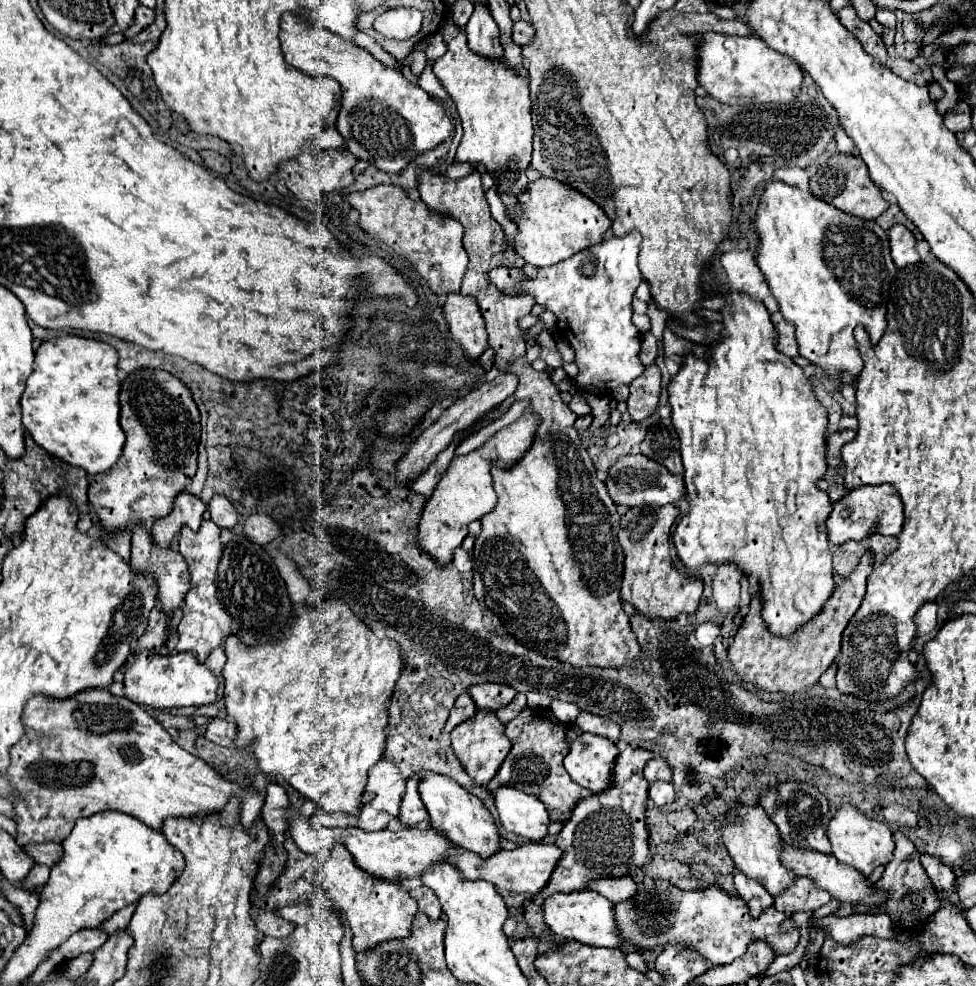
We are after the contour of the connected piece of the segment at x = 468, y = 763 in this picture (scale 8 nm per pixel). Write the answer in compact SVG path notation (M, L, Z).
M478 710L472 718L464 720L462 724L458 724L452 730L452 750L458 756L458 760L464 766L464 770L468 772L468 776L478 786L486 786L492 780L492 776L496 776L500 764L508 756L508 752L510 752L510 740L506 738L504 726L494 716L494 712Z

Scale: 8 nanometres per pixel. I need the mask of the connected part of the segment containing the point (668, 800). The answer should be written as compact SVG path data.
M654 782L650 784L650 798L656 806L666 806L674 802L674 786L670 782Z

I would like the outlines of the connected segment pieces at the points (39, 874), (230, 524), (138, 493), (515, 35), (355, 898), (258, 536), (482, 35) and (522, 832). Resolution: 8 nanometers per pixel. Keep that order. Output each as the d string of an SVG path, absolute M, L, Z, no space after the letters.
M34 864L32 870L30 870L30 874L28 874L28 880L26 880L24 884L26 884L26 886L28 886L28 884L30 884L30 886L40 886L40 888L42 888L42 884L48 882L48 874L50 874L50 868L48 868L48 866L44 866L44 864Z
M212 496L210 504L208 504L208 510L212 514L212 522L220 528L232 530L238 524L238 512L232 506L232 502L224 496Z
M136 370L128 374L120 390L120 426L126 434L122 456L108 472L94 476L88 488L88 500L96 512L96 520L100 528L106 534L132 530L138 524L150 526L156 520L168 516L168 512L172 510L174 498L186 490L186 484L196 474L200 412L188 388L176 376L164 370Z
M514 22L514 28L512 28L512 40L518 44L518 46L524 46L524 44L530 44L532 42L532 24L530 22Z
M334 846L330 858L324 862L324 880L320 894L332 902L332 912L340 916L352 930L352 948L356 954L370 952L378 944L394 938L408 938L412 922L418 912L416 900L396 882L378 880L356 868L352 856L344 846Z
M254 514L244 522L242 534L248 536L248 540L252 540L254 544L264 546L280 536L280 528L278 528L278 522L274 522L270 516Z
M476 6L472 18L466 24L466 36L468 36L468 46L474 54L506 62L504 60L504 50L500 44L500 32L498 24L492 20L492 14L484 6Z
M502 786L494 792L494 802L502 826L530 842L542 842L548 836L550 816L536 796L528 796L518 788Z

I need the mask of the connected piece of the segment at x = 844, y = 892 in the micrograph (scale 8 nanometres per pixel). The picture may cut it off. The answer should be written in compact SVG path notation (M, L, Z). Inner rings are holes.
M782 844L784 850L782 850L782 862L784 866L788 866L790 870L796 872L796 876L808 876L812 878L820 888L824 888L826 892L830 892L832 898L836 900L846 900L850 904L858 904L858 902L866 902L866 904L880 904L884 900L884 894L882 892L874 892L872 886L866 884L866 878L856 872L854 868L848 868L844 864L840 864L834 856L828 856L828 854L820 854L820 852L812 852L812 850L798 850L790 844Z

